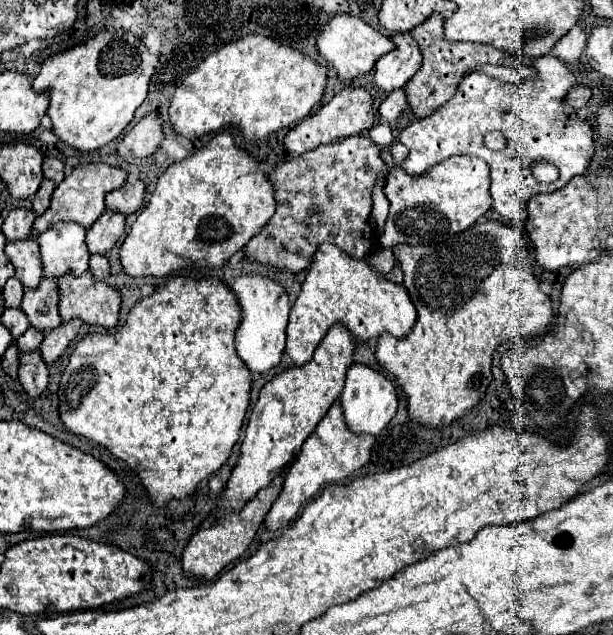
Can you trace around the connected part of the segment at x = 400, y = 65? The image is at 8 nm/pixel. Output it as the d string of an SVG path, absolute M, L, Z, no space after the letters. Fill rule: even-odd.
M396 33L392 41L396 43L396 49L380 57L374 65L376 85L382 87L384 91L404 87L412 79L412 75L420 69L422 63L418 43L412 39L410 33Z

